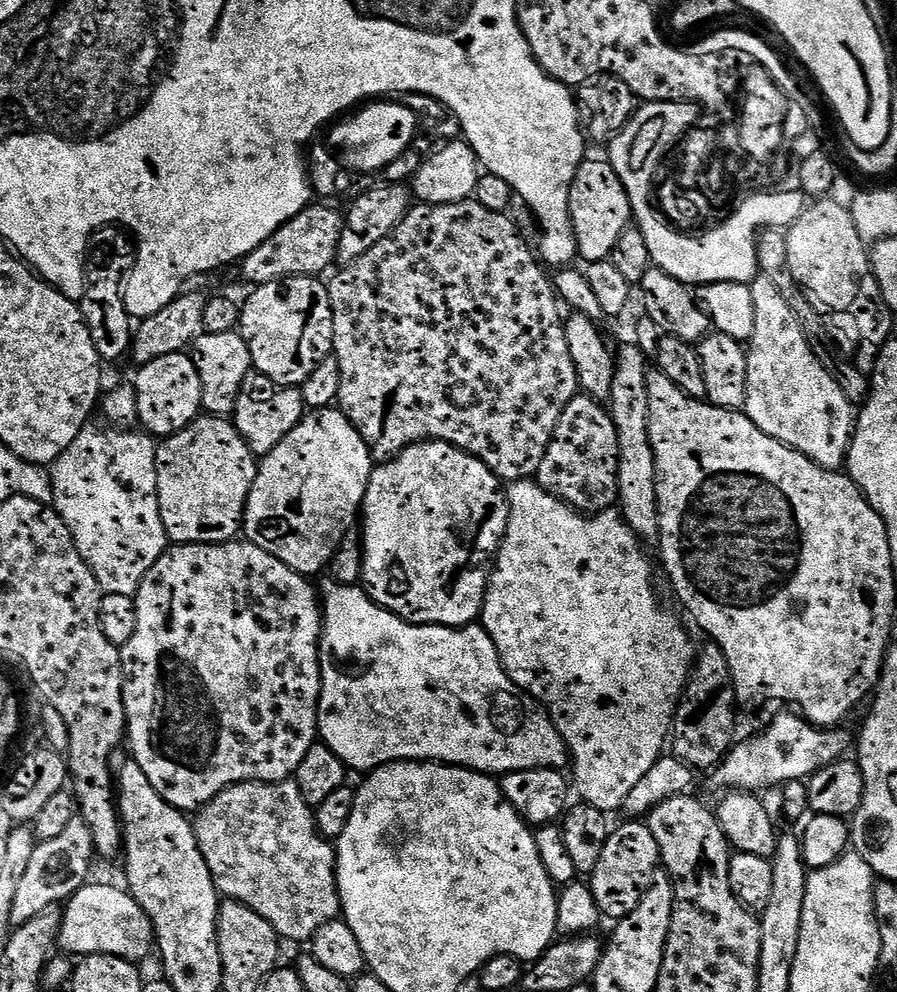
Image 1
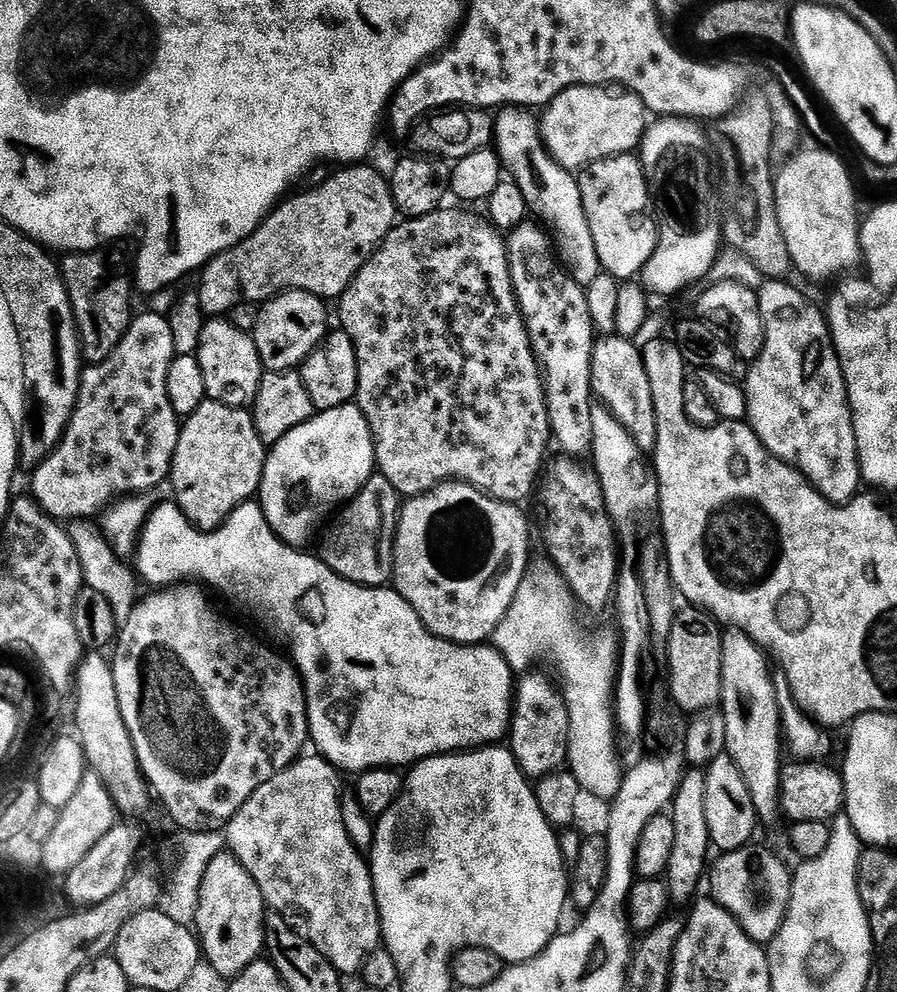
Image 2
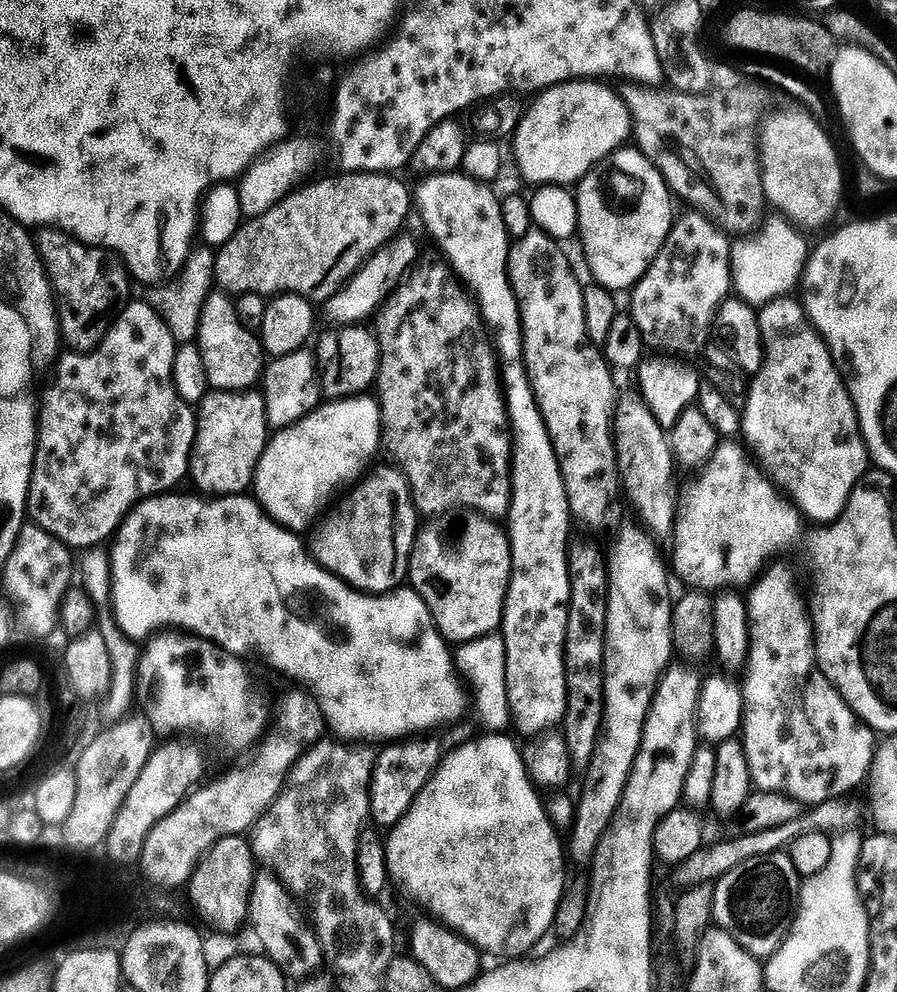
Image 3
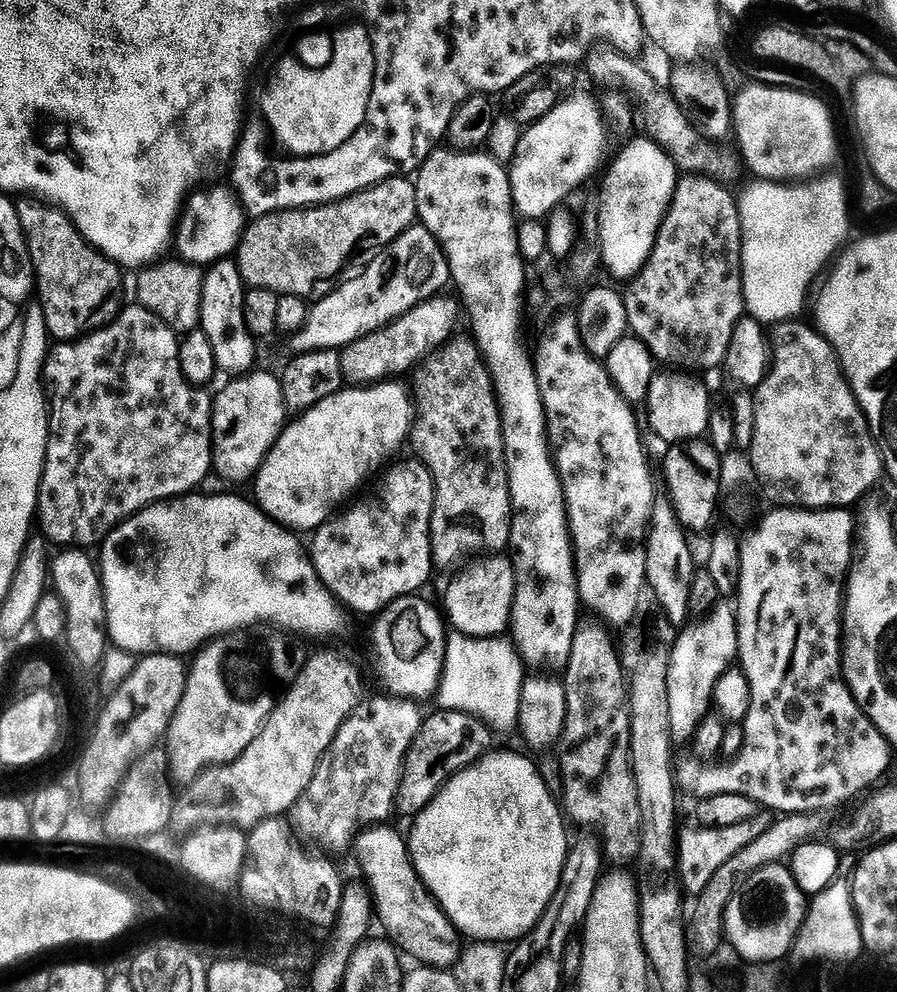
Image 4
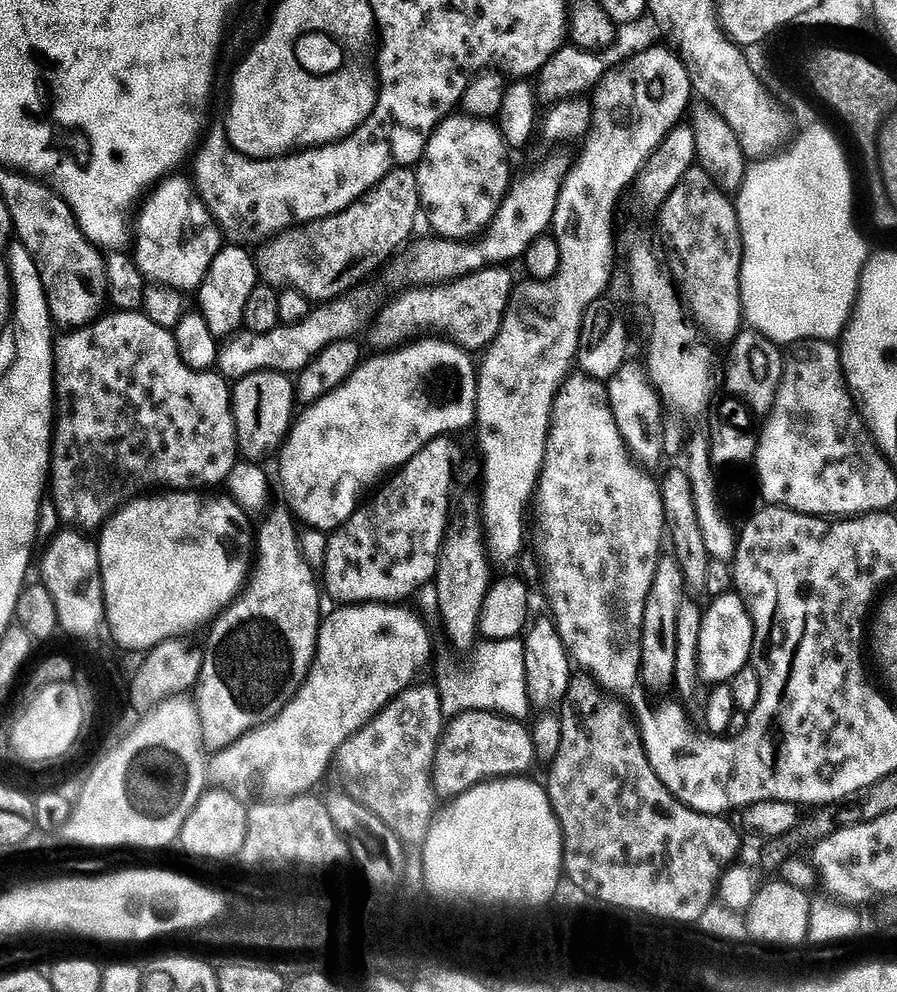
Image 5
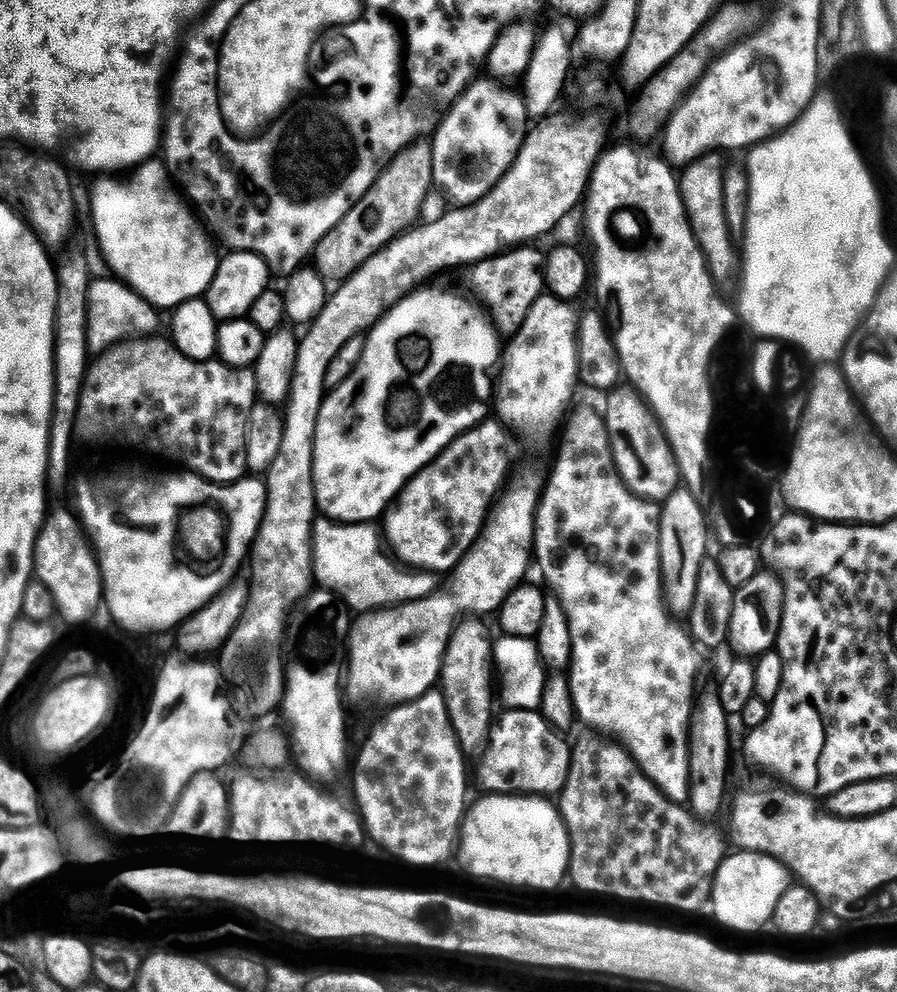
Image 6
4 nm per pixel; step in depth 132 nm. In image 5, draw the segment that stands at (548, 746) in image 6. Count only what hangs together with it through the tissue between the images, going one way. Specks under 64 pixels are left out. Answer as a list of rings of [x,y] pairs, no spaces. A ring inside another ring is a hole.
[[[465,710],[455,717],[456,728],[447,725],[452,729],[444,729],[444,739],[440,741],[440,750],[436,754],[436,767],[434,779],[437,783],[438,796],[441,801],[451,802],[456,797],[468,791],[476,784],[483,784],[493,778],[520,778],[532,768],[532,763],[537,763],[535,742],[533,733],[527,723],[519,719],[509,719],[505,715],[495,712],[483,712],[477,710]]]

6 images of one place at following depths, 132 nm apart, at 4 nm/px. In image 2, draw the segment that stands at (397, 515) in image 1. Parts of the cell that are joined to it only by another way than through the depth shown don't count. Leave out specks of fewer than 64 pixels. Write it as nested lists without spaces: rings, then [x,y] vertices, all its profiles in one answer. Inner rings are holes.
[[[445,482],[421,496],[403,501],[396,520],[396,541],[392,559],[391,587],[396,589],[438,638],[455,644],[483,644],[491,641],[495,628],[506,618],[518,586],[530,567],[528,520],[523,507],[504,503],[487,492],[463,482]]]

